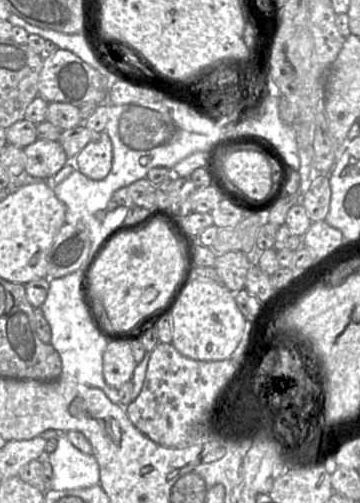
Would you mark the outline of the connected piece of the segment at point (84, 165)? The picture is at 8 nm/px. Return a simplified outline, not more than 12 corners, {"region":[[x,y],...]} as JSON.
{"region":[[104,131],[74,159],[76,170],[103,180],[112,168]]}

